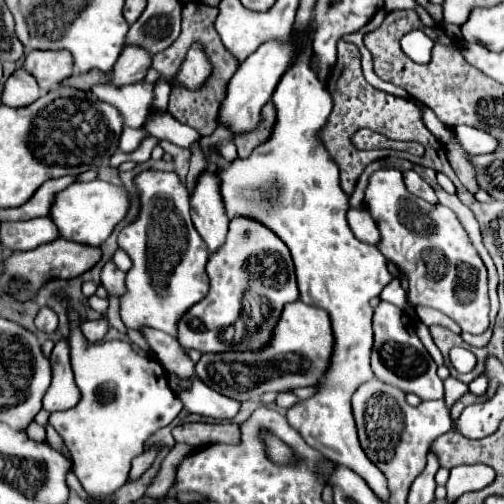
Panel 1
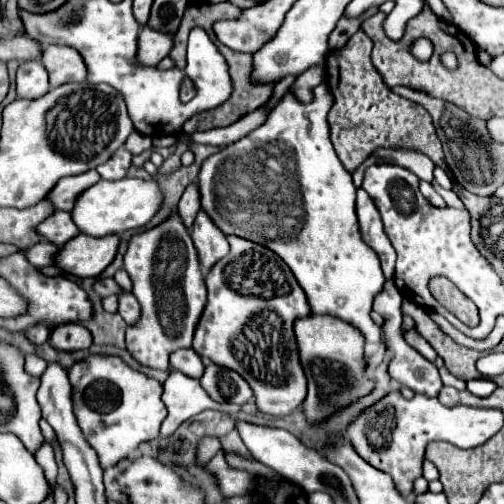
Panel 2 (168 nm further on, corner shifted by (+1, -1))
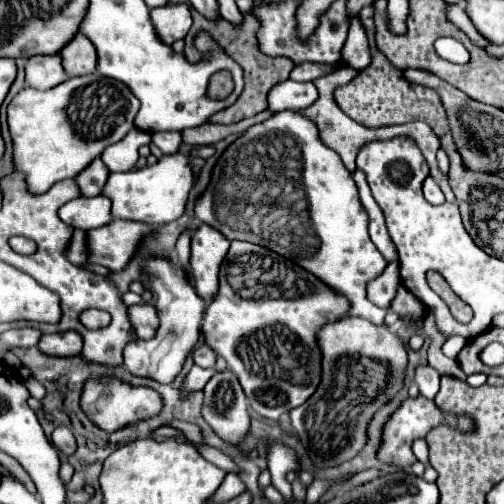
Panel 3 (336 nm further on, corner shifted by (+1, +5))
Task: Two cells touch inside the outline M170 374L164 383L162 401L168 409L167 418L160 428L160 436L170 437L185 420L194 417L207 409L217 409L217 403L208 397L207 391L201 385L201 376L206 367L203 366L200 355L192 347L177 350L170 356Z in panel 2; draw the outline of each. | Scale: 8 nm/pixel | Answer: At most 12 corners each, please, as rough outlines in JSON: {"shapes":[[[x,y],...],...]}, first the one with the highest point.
{"shapes":[[[192,347],[173,352],[170,368],[196,380],[206,369]],[[169,370],[162,401],[168,409],[160,436],[185,420],[217,409],[200,380]]]}

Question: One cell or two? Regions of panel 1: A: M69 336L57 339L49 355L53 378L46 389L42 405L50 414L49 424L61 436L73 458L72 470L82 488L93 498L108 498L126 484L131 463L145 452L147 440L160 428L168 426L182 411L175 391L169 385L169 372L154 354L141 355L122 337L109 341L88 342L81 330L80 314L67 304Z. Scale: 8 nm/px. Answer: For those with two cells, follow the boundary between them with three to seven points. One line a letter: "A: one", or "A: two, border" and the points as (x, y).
A: two, border (67, 339), (71, 370), (80, 398), (72, 407), (51, 413)

